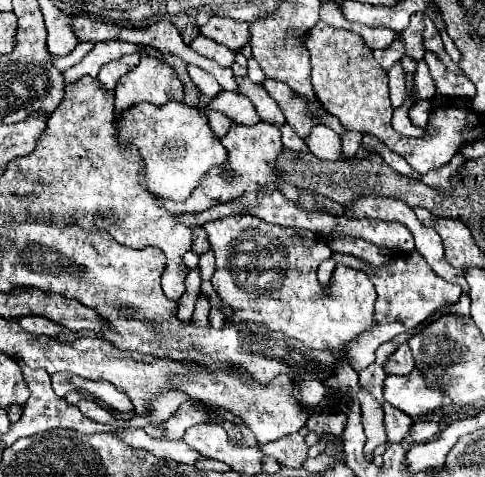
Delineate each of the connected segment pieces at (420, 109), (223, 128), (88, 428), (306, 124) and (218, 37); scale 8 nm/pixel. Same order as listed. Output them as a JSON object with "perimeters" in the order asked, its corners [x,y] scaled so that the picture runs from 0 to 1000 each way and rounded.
{"perimeters":[[[[864,210],[843,226],[843,252],[864,264],[864,268],[880,268],[885,256],[885,235],[889,235],[889,210]]],[[[410,222],[406,231],[423,239],[423,247],[431,252],[431,268],[439,273],[439,281],[443,281],[447,289],[464,285],[464,281],[468,281],[468,273],[476,268],[476,252],[472,252],[472,247],[464,247],[460,239],[452,239],[452,235],[443,235],[443,231],[427,226],[427,222]]],[[[39,759],[43,776],[47,776],[47,797],[60,809],[60,839],[52,843],[52,860],[39,885],[23,889],[23,901],[14,910],[2,910],[6,927],[14,935],[23,935],[31,922],[39,922],[43,914],[72,914],[97,901],[113,901],[113,897],[138,897],[138,901],[155,901],[167,910],[196,910],[196,906],[254,906],[254,897],[233,897],[233,893],[216,893],[216,889],[200,889],[192,881],[184,881],[179,872],[171,872],[171,864],[159,851],[142,851],[134,839],[122,839],[105,813],[105,788],[93,776],[64,776],[60,767],[47,767],[47,759]]],[[[551,164],[551,168],[542,168],[538,180],[571,214],[571,222],[588,235],[588,247],[596,252],[596,260],[604,264],[604,273],[621,289],[629,289],[637,281],[641,264],[649,256],[658,256],[658,247],[666,252],[666,260],[680,264],[701,285],[709,281],[711,270],[691,243],[674,239],[662,222],[645,226],[645,222],[629,218],[621,205],[608,205],[592,176],[579,176],[579,172],[567,172],[567,168]]],[[[435,34],[427,42],[427,50],[419,50],[410,63],[419,75],[427,75],[452,92],[464,92],[468,101],[476,101],[485,109],[497,105],[501,92],[509,92],[518,80],[513,46],[480,42],[468,34]]]]}

